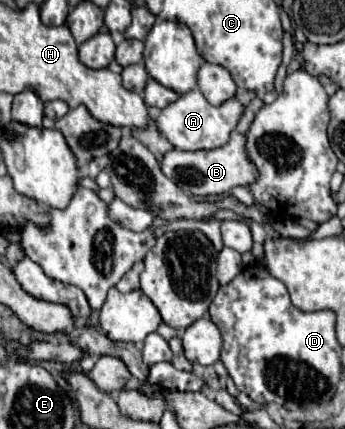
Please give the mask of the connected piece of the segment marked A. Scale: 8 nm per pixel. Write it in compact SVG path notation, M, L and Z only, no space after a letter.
M194 89L194 91L180 95L178 101L164 107L160 111L160 115L156 117L156 125L158 125L160 133L164 133L166 139L176 149L182 149L182 151L216 149L216 147L222 147L222 145L228 143L230 133L238 125L242 113L244 113L244 105L238 103L236 99L230 99L226 103L222 103L220 107L214 107L206 101L206 97L198 89Z

